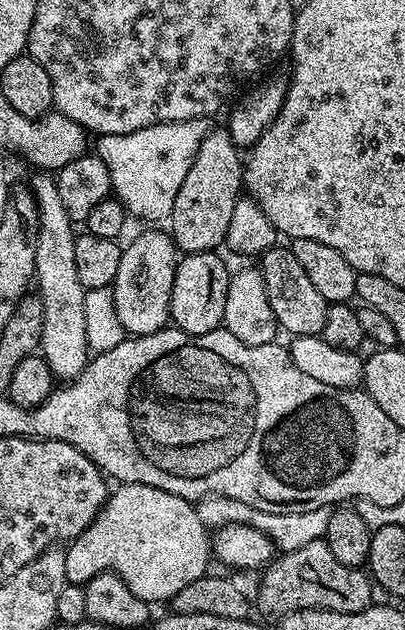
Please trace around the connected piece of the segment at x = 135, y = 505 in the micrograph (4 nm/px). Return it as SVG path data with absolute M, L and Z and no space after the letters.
M118 485L113 490L116 493L114 515L99 515L106 519L106 527L88 525L79 534L82 547L76 545L76 549L82 551L82 569L86 561L96 561L104 549L112 549L126 571L130 571L128 589L142 587L144 598L146 587L160 587L160 595L167 601L176 597L184 585L192 585L192 581L207 574L211 532L200 521L197 506L191 500L155 487L151 491L126 491Z

